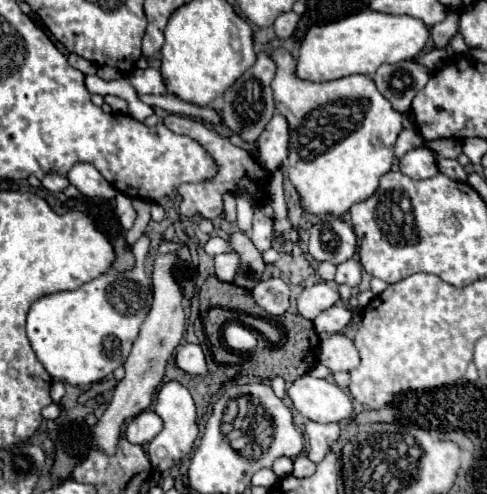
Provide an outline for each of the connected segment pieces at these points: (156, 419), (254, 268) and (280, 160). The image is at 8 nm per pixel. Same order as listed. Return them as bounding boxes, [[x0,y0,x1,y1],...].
[[126,410,162,444],[228,232,264,290],[258,114,288,172]]

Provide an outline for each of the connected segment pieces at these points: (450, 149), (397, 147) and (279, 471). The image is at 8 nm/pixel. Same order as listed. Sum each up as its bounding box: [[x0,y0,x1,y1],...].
[[434,140,462,158],[394,128,424,158],[272,458,292,476]]

